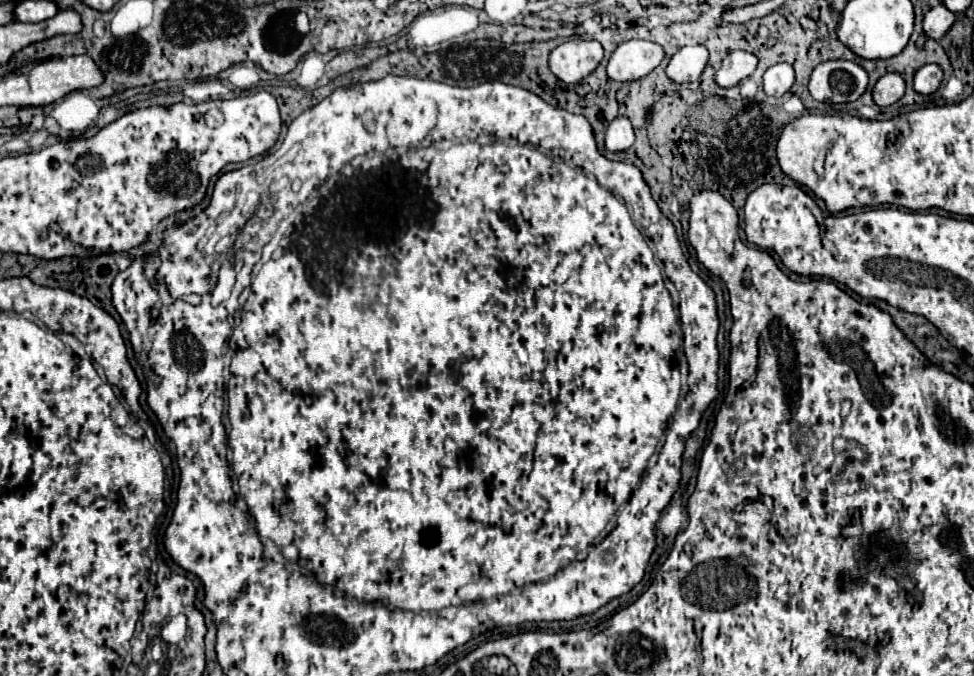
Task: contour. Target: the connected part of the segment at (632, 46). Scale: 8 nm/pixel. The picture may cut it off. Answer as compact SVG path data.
M648 40L622 42L608 60L606 72L610 80L632 82L652 72L664 58L660 44Z

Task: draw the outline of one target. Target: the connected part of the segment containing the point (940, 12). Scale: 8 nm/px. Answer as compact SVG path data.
M938 4L924 14L924 20L922 20L924 34L934 40L940 40L950 30L954 20L956 20L956 16L944 4Z

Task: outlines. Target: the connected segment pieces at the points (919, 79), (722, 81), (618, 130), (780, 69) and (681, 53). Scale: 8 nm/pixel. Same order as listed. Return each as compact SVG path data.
M924 64L914 74L914 90L920 94L932 94L942 82L942 70L938 64Z
M734 50L722 60L722 66L714 76L716 84L720 88L736 86L740 80L748 78L756 70L756 64L758 64L758 58L754 54L744 50Z
M618 116L606 128L606 148L610 152L628 150L634 144L634 128L626 116Z
M774 64L764 72L764 92L768 96L782 96L794 84L794 70L790 64Z
M700 44L684 46L670 58L670 62L666 66L666 74L668 74L668 78L672 78L678 84L694 82L702 74L706 62L708 62L706 46L700 46Z

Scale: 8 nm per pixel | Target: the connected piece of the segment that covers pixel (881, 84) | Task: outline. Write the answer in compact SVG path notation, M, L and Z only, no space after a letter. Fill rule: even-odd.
M894 72L884 74L876 82L876 86L872 90L872 98L874 98L874 102L878 106L894 104L894 102L898 102L902 98L902 94L904 94L904 80L902 80L900 74L894 74Z

